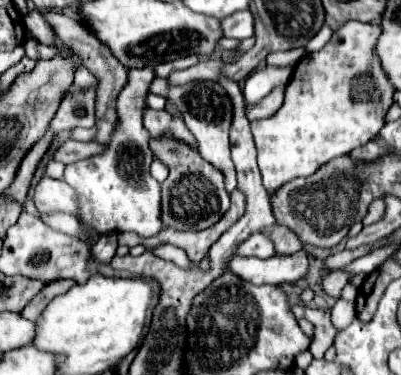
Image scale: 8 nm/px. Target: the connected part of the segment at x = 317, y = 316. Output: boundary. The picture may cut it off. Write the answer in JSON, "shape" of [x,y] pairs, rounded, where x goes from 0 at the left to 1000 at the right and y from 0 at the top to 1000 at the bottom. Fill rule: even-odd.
{"shape":[[[728,816],[728,832],[738,848],[763,848],[783,864],[783,896],[778,896],[778,917],[773,917],[773,939],[786,957],[800,957],[823,923],[828,907],[838,896],[838,880],[823,859],[823,837],[773,821],[773,816]]]}

